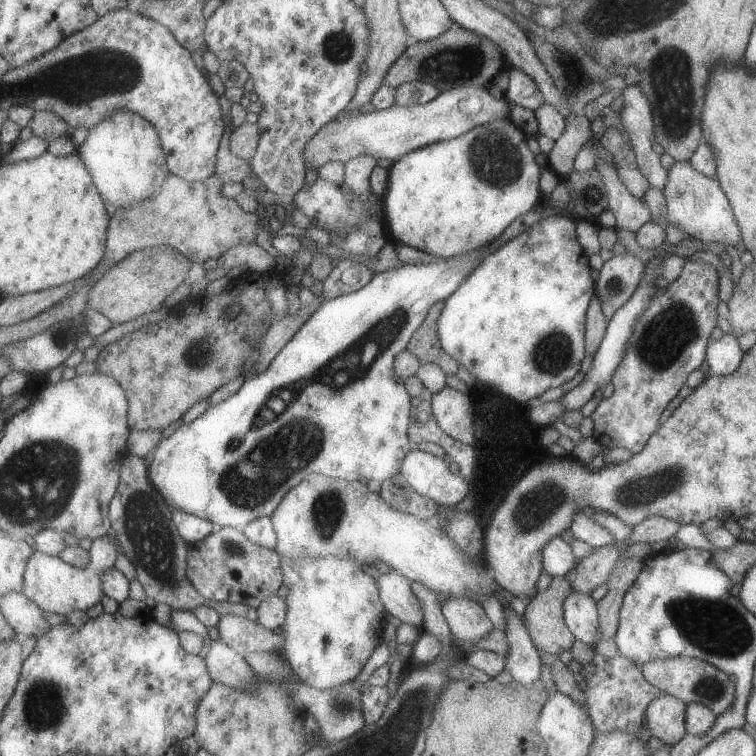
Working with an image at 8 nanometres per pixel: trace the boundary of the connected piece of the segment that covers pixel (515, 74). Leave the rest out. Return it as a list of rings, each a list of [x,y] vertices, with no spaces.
[[[511,68],[508,73],[508,86],[503,91],[503,98],[510,104],[535,111],[544,103],[541,91],[535,81],[522,70]]]

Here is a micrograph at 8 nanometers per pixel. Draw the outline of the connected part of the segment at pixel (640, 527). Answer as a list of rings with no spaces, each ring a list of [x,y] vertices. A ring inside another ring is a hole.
[[[649,516],[632,526],[629,545],[638,542],[650,544],[651,542],[661,542],[661,540],[667,541],[679,530],[679,526],[678,522],[663,516]]]

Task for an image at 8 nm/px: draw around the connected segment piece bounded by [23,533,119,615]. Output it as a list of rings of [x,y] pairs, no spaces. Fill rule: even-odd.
[[[114,533],[103,538],[98,538],[93,542],[90,550],[91,564],[87,568],[79,568],[65,562],[61,556],[50,555],[41,551],[35,551],[25,573],[25,593],[31,600],[37,602],[45,612],[57,614],[73,614],[75,611],[87,611],[95,604],[101,602],[105,596],[103,586],[103,574],[116,566],[119,552],[113,541],[118,539]]]

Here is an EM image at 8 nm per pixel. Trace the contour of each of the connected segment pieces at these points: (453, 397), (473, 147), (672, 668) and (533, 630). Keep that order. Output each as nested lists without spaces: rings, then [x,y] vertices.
[[[445,385],[432,395],[430,409],[439,428],[447,436],[473,447],[474,417],[468,393],[461,393]]]
[[[506,117],[501,118],[501,120],[491,120],[491,122],[487,122],[487,124],[481,124],[481,126],[471,128],[471,130],[468,130],[465,134],[428,144],[423,148],[412,150],[401,156],[397,162],[392,163],[389,167],[387,192],[381,197],[383,198],[384,213],[382,223],[385,223],[385,226],[387,226],[391,238],[394,238],[394,241],[397,243],[416,248],[421,252],[436,257],[441,257],[443,260],[457,255],[464,255],[472,250],[481,249],[485,245],[490,244],[494,239],[497,239],[507,225],[515,220],[517,216],[525,214],[528,210],[535,209],[538,204],[540,204],[538,188],[539,167],[535,163],[535,159],[533,159],[533,153],[531,153],[527,144],[525,144],[526,139],[524,135],[524,132]]]
[[[667,656],[649,661],[640,666],[643,678],[649,683],[667,693],[677,697],[685,703],[697,702],[707,706],[715,717],[721,714],[733,702],[735,692],[734,683],[729,680],[720,668],[695,657]]]
[[[551,577],[549,587],[543,592],[537,592],[533,598],[526,600],[527,606],[524,608],[523,622],[530,636],[533,646],[538,652],[561,654],[564,650],[569,650],[575,642],[574,636],[569,632],[563,618],[563,600],[572,592],[572,586],[565,580],[565,577]]]

